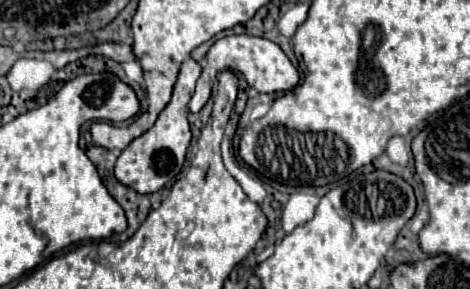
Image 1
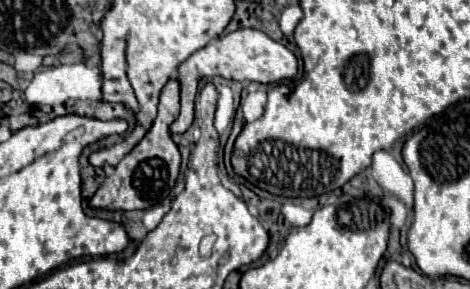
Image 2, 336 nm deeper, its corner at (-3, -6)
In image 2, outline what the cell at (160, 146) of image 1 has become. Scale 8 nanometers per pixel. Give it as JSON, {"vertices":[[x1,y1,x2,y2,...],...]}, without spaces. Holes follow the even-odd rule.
{"vertices":[[171,78,159,96,157,106,157,118,151,126,151,130,145,134,145,138,115,166,115,172,105,178,105,182,99,186,95,196,91,198,91,208,103,208,103,210,145,210,161,200,165,200,177,180,179,166,181,166,181,154,175,142,171,140,169,126,179,116,179,82]]}

